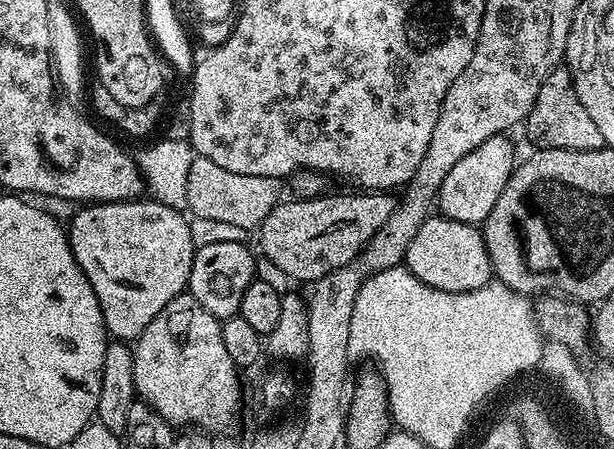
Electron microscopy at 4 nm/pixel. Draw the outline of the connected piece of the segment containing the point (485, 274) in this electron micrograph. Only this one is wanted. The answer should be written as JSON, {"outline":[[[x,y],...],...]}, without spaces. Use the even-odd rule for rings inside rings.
{"outline":[[[431,216],[423,228],[415,232],[415,240],[411,240],[411,248],[407,248],[403,265],[415,277],[423,280],[423,284],[448,294],[483,288],[495,278],[484,233],[477,226],[440,216]]]}

